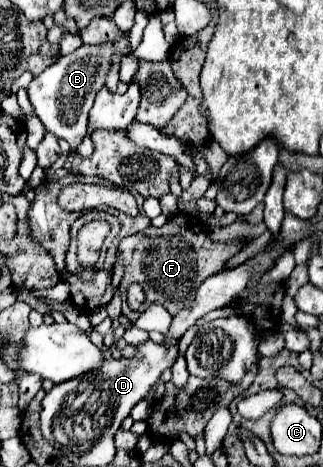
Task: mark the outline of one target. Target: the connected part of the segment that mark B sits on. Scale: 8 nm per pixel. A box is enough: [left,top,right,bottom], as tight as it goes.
[26,37,132,151]

